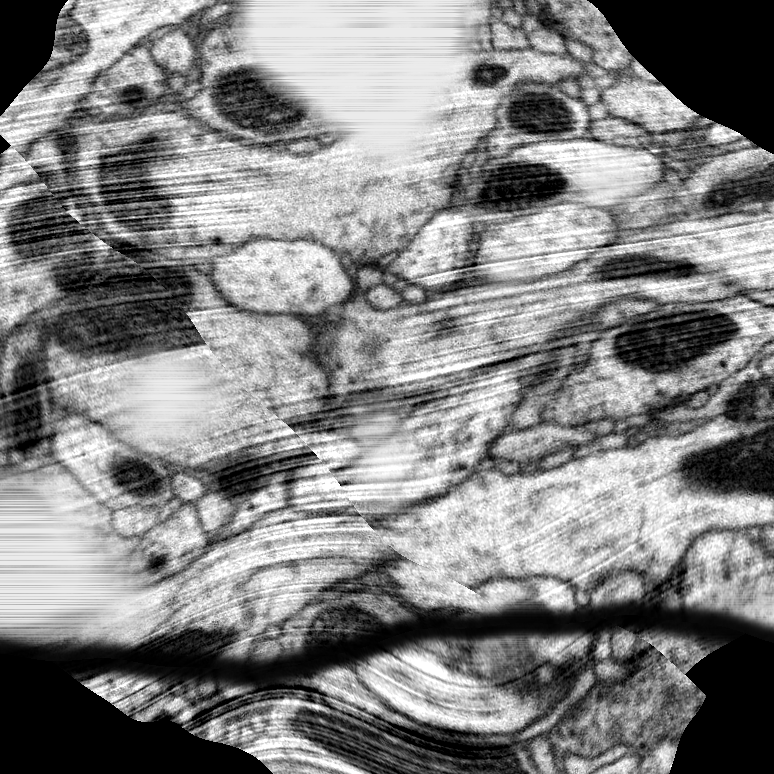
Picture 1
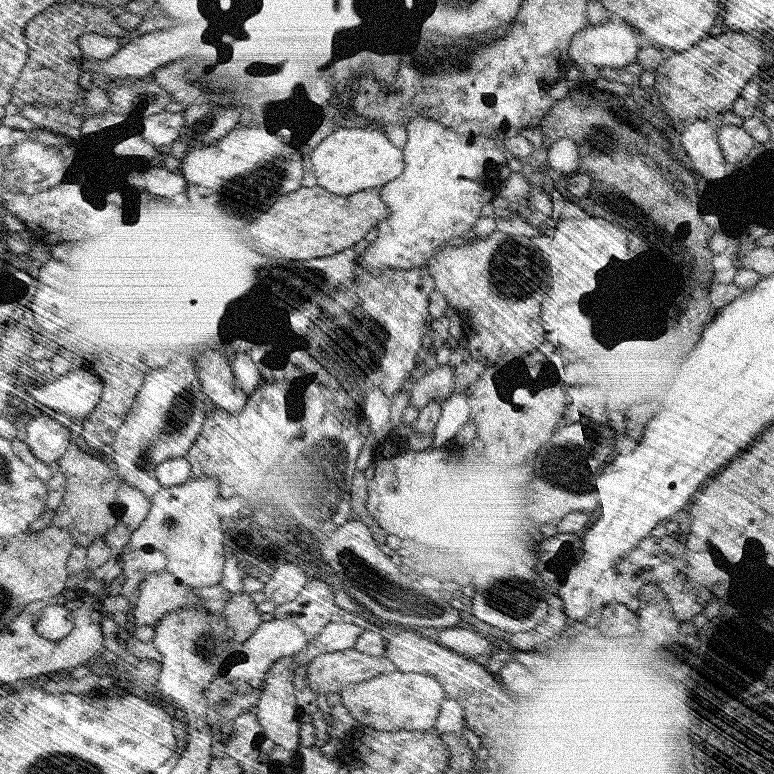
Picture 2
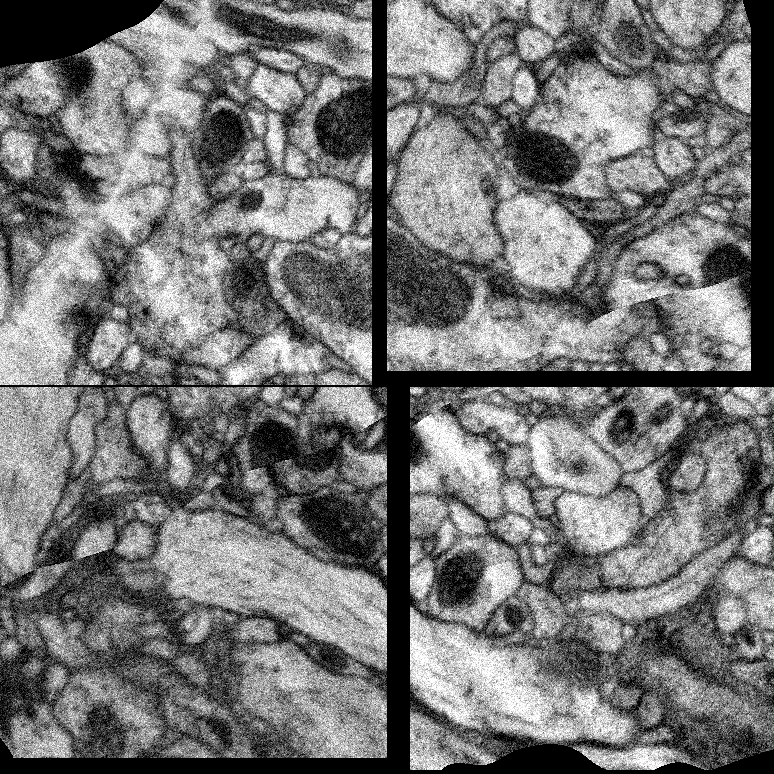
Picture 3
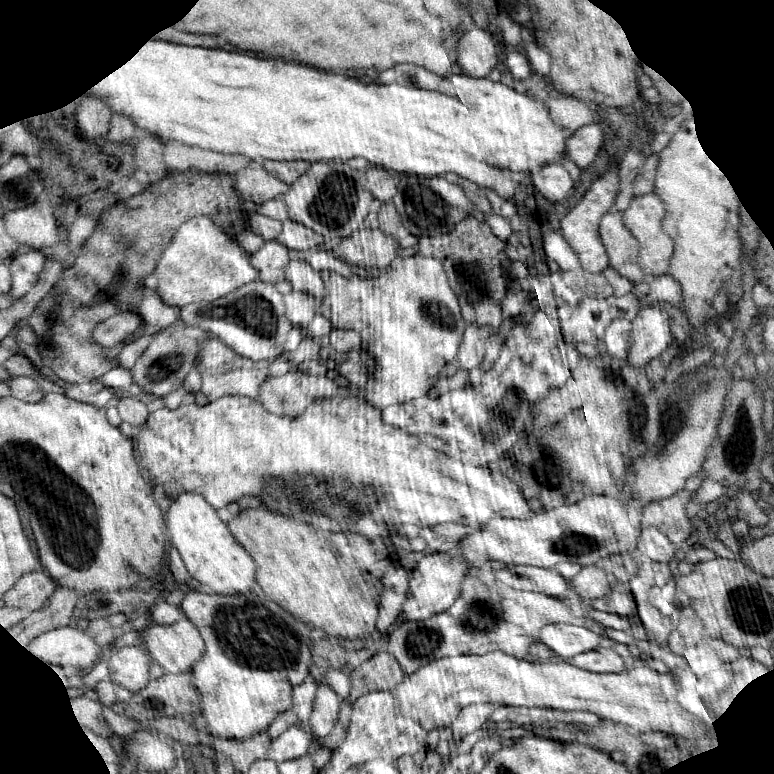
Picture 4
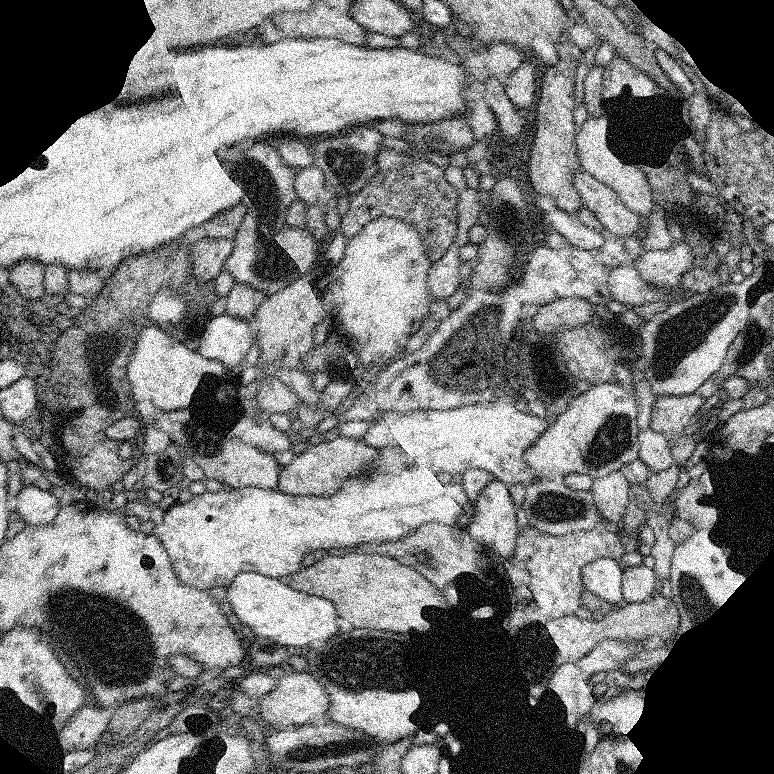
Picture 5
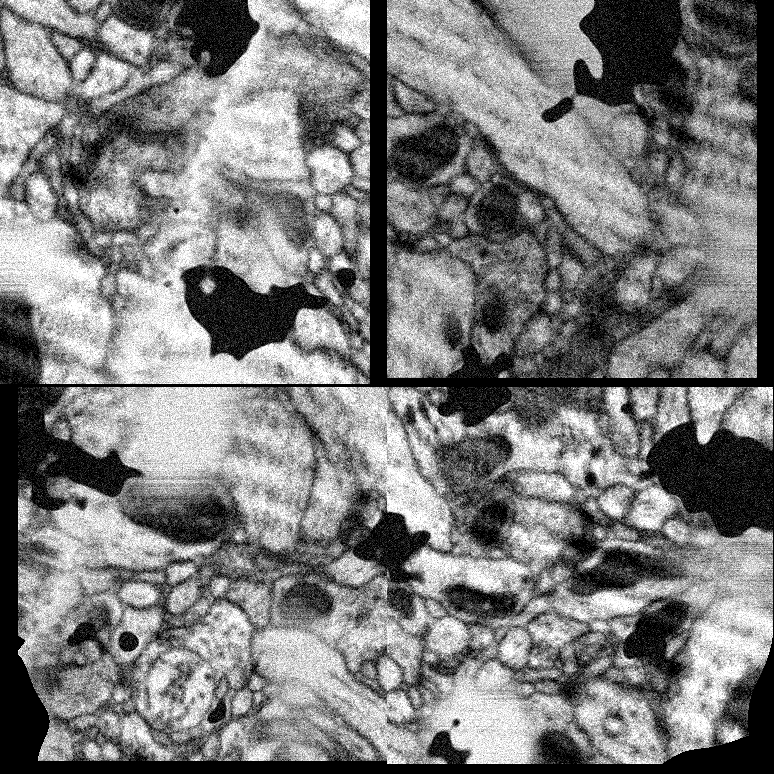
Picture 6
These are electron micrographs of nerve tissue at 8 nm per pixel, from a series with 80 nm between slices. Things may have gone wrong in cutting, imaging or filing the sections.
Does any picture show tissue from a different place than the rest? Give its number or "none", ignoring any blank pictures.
1

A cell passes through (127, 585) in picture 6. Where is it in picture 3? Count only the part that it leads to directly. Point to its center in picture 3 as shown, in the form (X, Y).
(529, 44)

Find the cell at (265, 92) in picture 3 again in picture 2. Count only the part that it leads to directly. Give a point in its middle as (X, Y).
(77, 396)

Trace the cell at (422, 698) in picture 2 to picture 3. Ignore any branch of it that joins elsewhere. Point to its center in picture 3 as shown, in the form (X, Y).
(91, 412)

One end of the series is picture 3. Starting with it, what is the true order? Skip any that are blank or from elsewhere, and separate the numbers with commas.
3, 4, 6, 5, 2

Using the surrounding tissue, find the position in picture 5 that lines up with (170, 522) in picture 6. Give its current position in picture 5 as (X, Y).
(379, 681)

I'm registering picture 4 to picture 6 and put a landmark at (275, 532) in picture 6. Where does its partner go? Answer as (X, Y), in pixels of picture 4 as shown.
(343, 612)

